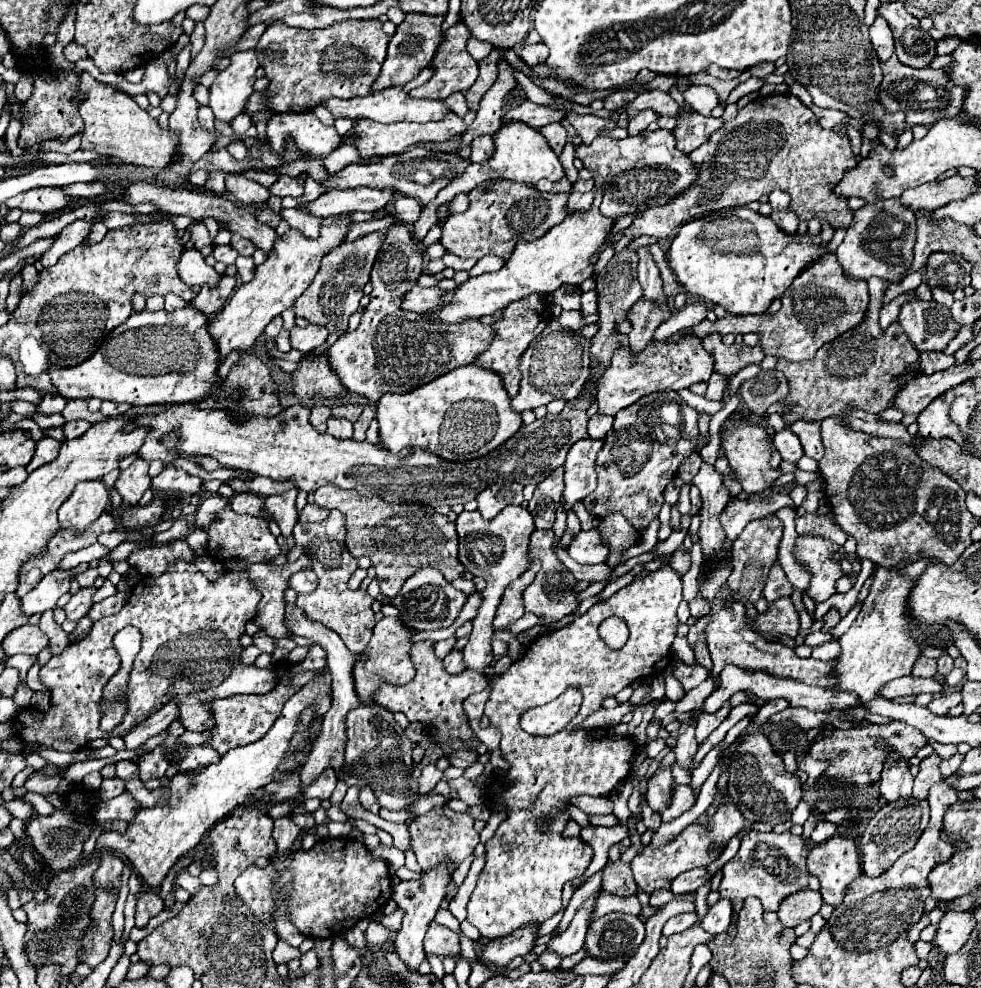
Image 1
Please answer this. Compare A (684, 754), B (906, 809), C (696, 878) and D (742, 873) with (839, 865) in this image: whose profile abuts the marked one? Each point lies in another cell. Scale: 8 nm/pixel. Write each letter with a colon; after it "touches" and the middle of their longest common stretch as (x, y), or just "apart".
A: apart
B: touches (859, 857)
C: apart
D: touches (807, 861)

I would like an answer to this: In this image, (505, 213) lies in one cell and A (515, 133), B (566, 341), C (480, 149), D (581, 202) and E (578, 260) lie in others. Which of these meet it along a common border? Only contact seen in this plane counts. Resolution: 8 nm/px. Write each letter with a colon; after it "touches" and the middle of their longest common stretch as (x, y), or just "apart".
A: touches (513, 181)
B: apart
C: apart
D: touches (566, 204)
E: touches (538, 238)

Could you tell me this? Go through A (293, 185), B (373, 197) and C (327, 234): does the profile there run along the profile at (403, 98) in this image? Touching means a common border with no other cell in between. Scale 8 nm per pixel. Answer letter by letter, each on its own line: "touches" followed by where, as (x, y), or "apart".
A: apart
B: apart
C: apart

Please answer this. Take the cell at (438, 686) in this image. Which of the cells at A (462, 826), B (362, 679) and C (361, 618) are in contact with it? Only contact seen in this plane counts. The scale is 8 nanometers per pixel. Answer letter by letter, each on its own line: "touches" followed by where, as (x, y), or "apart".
A: apart
B: touches (393, 682)
C: apart

